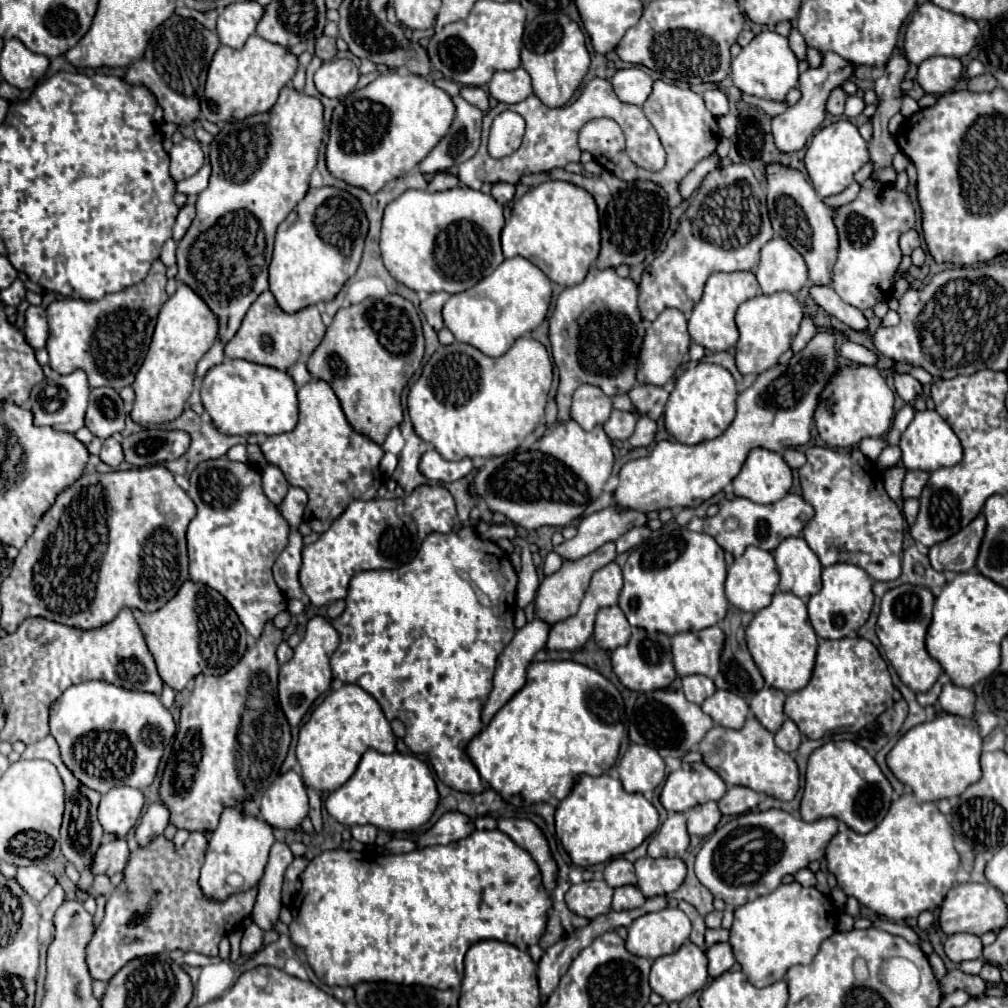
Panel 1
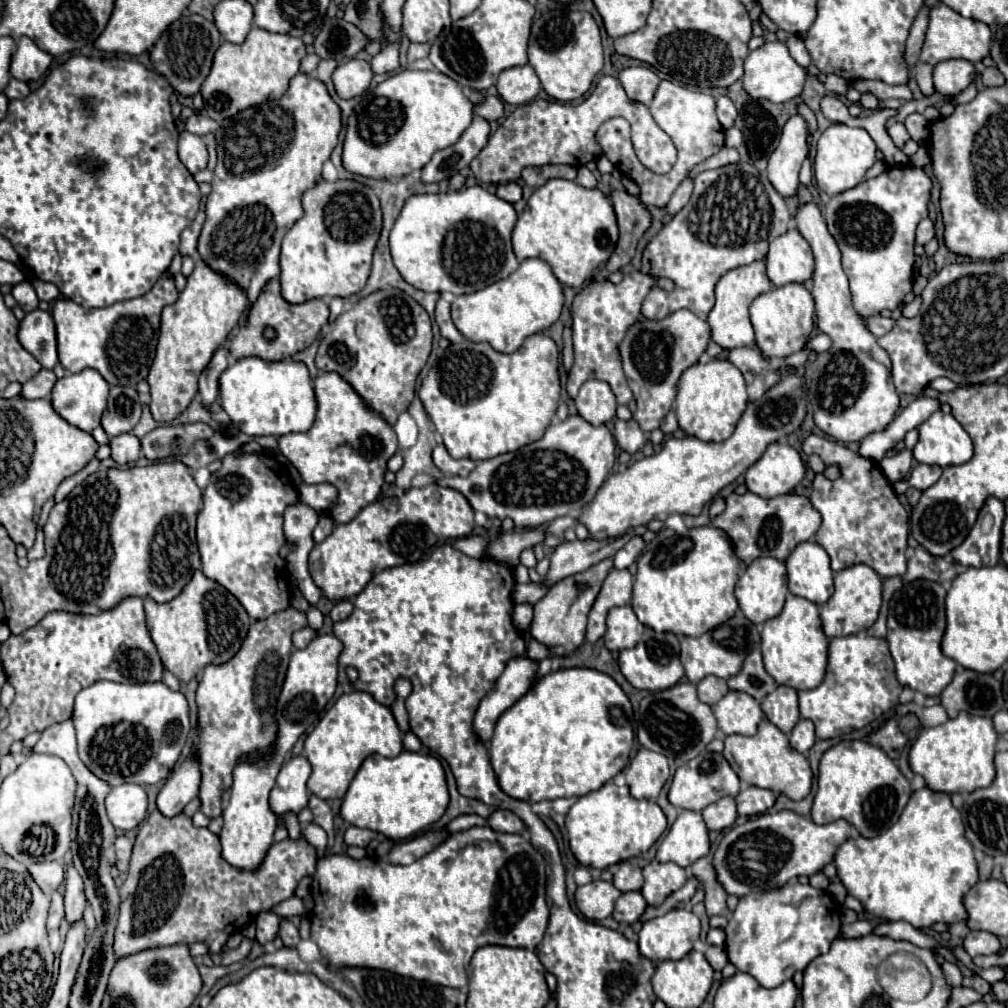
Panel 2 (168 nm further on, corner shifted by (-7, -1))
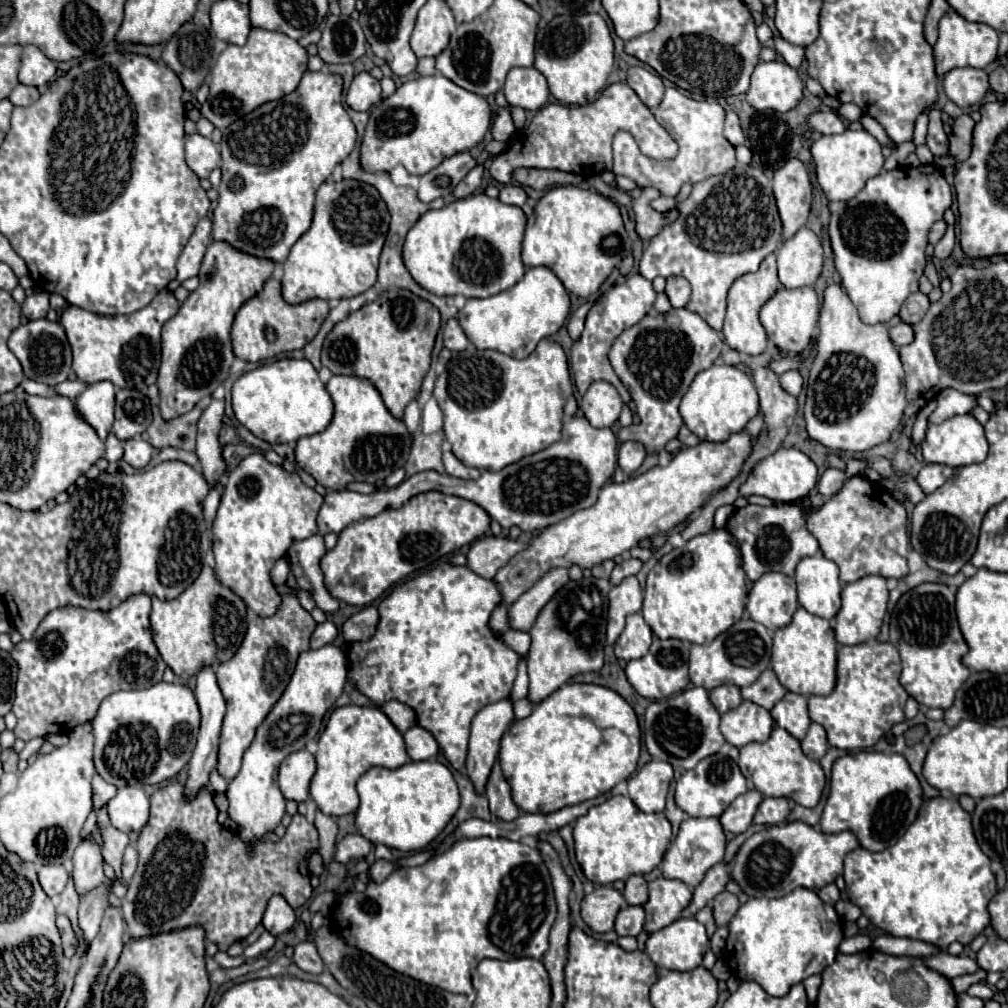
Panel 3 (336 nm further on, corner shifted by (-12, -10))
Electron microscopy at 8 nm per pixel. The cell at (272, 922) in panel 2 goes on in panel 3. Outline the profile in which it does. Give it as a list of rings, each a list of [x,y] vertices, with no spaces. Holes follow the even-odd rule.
[[[274,895],[266,907],[266,913],[264,913],[264,919],[262,919],[262,925],[268,933],[272,933],[274,937],[280,937],[282,933],[290,931],[292,925],[294,925],[296,917],[294,917],[294,909],[280,897],[280,895]]]

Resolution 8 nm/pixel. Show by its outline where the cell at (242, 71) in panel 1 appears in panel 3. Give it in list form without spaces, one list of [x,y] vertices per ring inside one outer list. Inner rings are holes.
[[[254,27],[244,47],[228,45],[216,59],[208,79],[210,95],[208,101],[200,107],[200,115],[214,127],[226,129],[228,125],[232,125],[232,121],[238,121],[252,109],[292,93],[306,71],[306,63],[308,53],[298,41],[278,31]]]

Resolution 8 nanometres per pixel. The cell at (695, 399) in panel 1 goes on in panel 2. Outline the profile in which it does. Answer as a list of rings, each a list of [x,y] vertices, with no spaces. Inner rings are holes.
[[[711,360],[707,364],[689,366],[679,380],[675,414],[679,428],[689,436],[697,436],[709,442],[721,442],[733,434],[743,410],[747,406],[747,388],[743,374],[729,360]]]

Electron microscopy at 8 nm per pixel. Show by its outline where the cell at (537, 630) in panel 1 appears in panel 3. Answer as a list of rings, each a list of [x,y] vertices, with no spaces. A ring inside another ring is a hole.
[[[510,697],[480,709],[472,721],[466,769],[478,793],[484,791],[488,775],[500,749],[500,737],[514,721],[514,703]]]

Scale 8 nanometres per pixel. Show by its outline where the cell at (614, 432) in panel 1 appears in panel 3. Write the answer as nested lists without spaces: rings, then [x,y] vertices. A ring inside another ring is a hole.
[[[624,441],[618,451],[618,467],[624,473],[632,473],[642,465],[644,457],[646,457],[644,445],[640,445],[638,441]]]

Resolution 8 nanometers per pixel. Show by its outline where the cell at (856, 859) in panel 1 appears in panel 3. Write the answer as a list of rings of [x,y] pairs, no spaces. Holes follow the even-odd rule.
[[[932,797],[922,803],[916,821],[898,839],[896,845],[874,853],[864,847],[854,849],[844,859],[844,881],[848,899],[862,909],[862,913],[894,937],[910,937],[928,941],[940,949],[946,949],[952,941],[968,945],[984,927],[990,925],[986,911],[988,901],[996,895],[996,879],[990,871],[990,859],[980,851],[966,813],[954,797]]]

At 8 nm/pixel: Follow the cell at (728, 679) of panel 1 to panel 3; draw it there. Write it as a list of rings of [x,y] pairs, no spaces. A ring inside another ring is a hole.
[[[766,669],[752,685],[742,687],[740,693],[742,693],[742,699],[748,699],[764,709],[772,709],[774,703],[786,695],[786,689],[780,685],[774,671]]]

